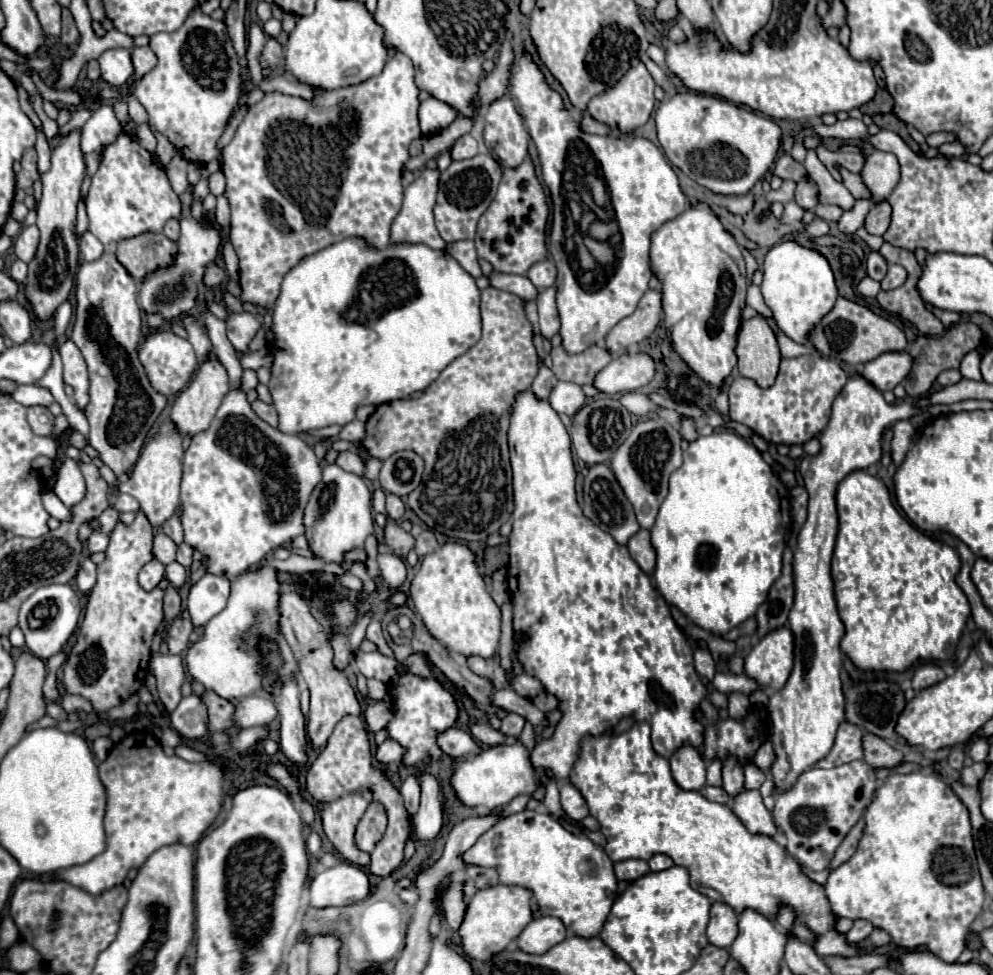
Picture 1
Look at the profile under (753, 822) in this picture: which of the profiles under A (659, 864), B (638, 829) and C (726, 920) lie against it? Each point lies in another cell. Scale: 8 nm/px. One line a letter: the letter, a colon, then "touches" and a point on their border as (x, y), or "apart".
A: apart
B: touches (745, 825)
C: apart

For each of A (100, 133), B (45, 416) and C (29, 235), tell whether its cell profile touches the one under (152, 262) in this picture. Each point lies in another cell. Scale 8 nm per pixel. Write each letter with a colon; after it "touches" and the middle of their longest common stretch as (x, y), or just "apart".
A: apart
B: apart
C: apart

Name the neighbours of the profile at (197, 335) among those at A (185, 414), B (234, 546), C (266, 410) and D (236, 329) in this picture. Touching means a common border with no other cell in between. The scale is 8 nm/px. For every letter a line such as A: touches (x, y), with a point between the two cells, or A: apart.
A: touches (205, 356)
B: touches (208, 338)
C: apart
D: apart

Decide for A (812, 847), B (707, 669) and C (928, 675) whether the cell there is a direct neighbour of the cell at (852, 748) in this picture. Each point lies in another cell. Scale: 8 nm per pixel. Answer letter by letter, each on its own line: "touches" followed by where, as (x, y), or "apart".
A: touches (837, 765)
B: apart
C: apart

